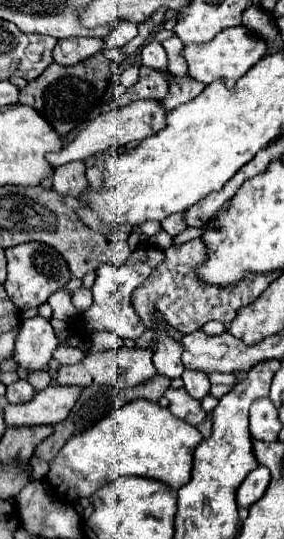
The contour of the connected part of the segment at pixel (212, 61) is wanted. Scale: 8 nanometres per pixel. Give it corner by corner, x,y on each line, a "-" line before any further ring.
243,25
239,27
227,27
221,33
217,33
211,41
207,43
189,43
183,47
181,55
187,61
187,69
189,69
189,77
195,81
201,81
205,85
213,83
215,79
225,79
231,87
233,83
247,71
251,69
263,55
267,53
267,45
261,37
251,35
251,31
245,31

